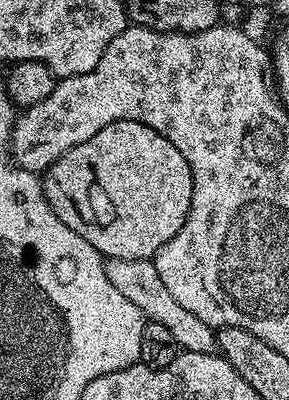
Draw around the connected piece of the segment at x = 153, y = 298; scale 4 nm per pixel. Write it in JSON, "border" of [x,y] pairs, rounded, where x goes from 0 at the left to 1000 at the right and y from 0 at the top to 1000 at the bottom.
{"border":[[[401,645],[398,650],[370,648],[363,653],[367,683],[388,715],[484,775],[505,800],[554,805],[595,833],[595,845],[609,845],[619,873],[637,880],[740,880],[747,870],[747,830],[723,810],[692,805],[678,785],[637,775],[595,735],[581,735],[581,715],[567,715],[567,703],[554,698],[554,683],[540,678],[529,648],[512,650],[433,650]]]}

